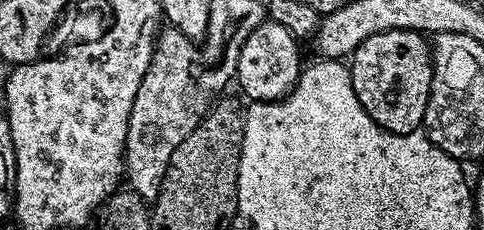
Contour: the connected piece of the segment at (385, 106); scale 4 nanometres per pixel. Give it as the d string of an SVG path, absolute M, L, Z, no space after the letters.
M396 28L372 34L364 42L360 42L360 46L349 57L348 67L352 90L356 90L356 98L360 98L360 106L368 110L368 118L372 118L372 122L376 122L385 132L392 134L408 134L423 127L422 119L428 106L428 94L434 73L432 44L423 33Z

